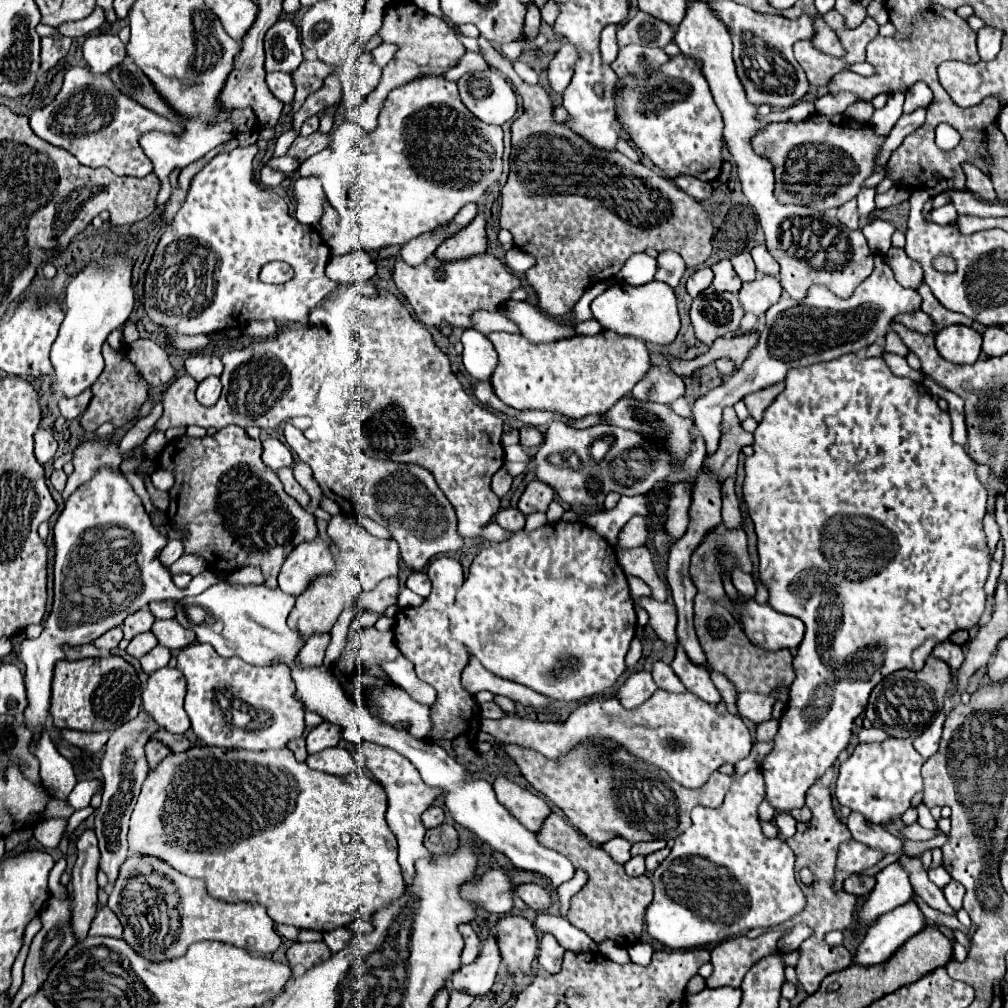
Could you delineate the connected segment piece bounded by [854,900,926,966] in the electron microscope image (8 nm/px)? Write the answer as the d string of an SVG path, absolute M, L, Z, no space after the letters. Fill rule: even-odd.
M910 900L908 904L884 914L866 934L856 950L854 962L862 966L872 966L886 962L892 952L896 952L910 936L924 928L926 920L918 904Z

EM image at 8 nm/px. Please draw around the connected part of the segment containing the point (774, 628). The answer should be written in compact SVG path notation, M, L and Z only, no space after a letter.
M754 598L736 602L734 610L742 622L748 640L764 650L796 650L804 638L804 624L792 616L776 612L770 604L758 604Z

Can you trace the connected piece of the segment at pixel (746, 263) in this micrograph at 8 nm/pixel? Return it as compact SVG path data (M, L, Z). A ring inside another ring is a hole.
M742 252L742 254L734 256L732 266L734 266L734 270L742 282L752 282L756 278L756 266L754 266L750 252Z

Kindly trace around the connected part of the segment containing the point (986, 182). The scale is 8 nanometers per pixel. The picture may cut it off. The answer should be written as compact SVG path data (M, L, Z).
M964 162L962 164L962 170L966 174L966 188L972 190L978 198L982 200L988 200L988 202L996 202L996 192L994 192L994 186L990 182L990 178L974 164L970 162Z

